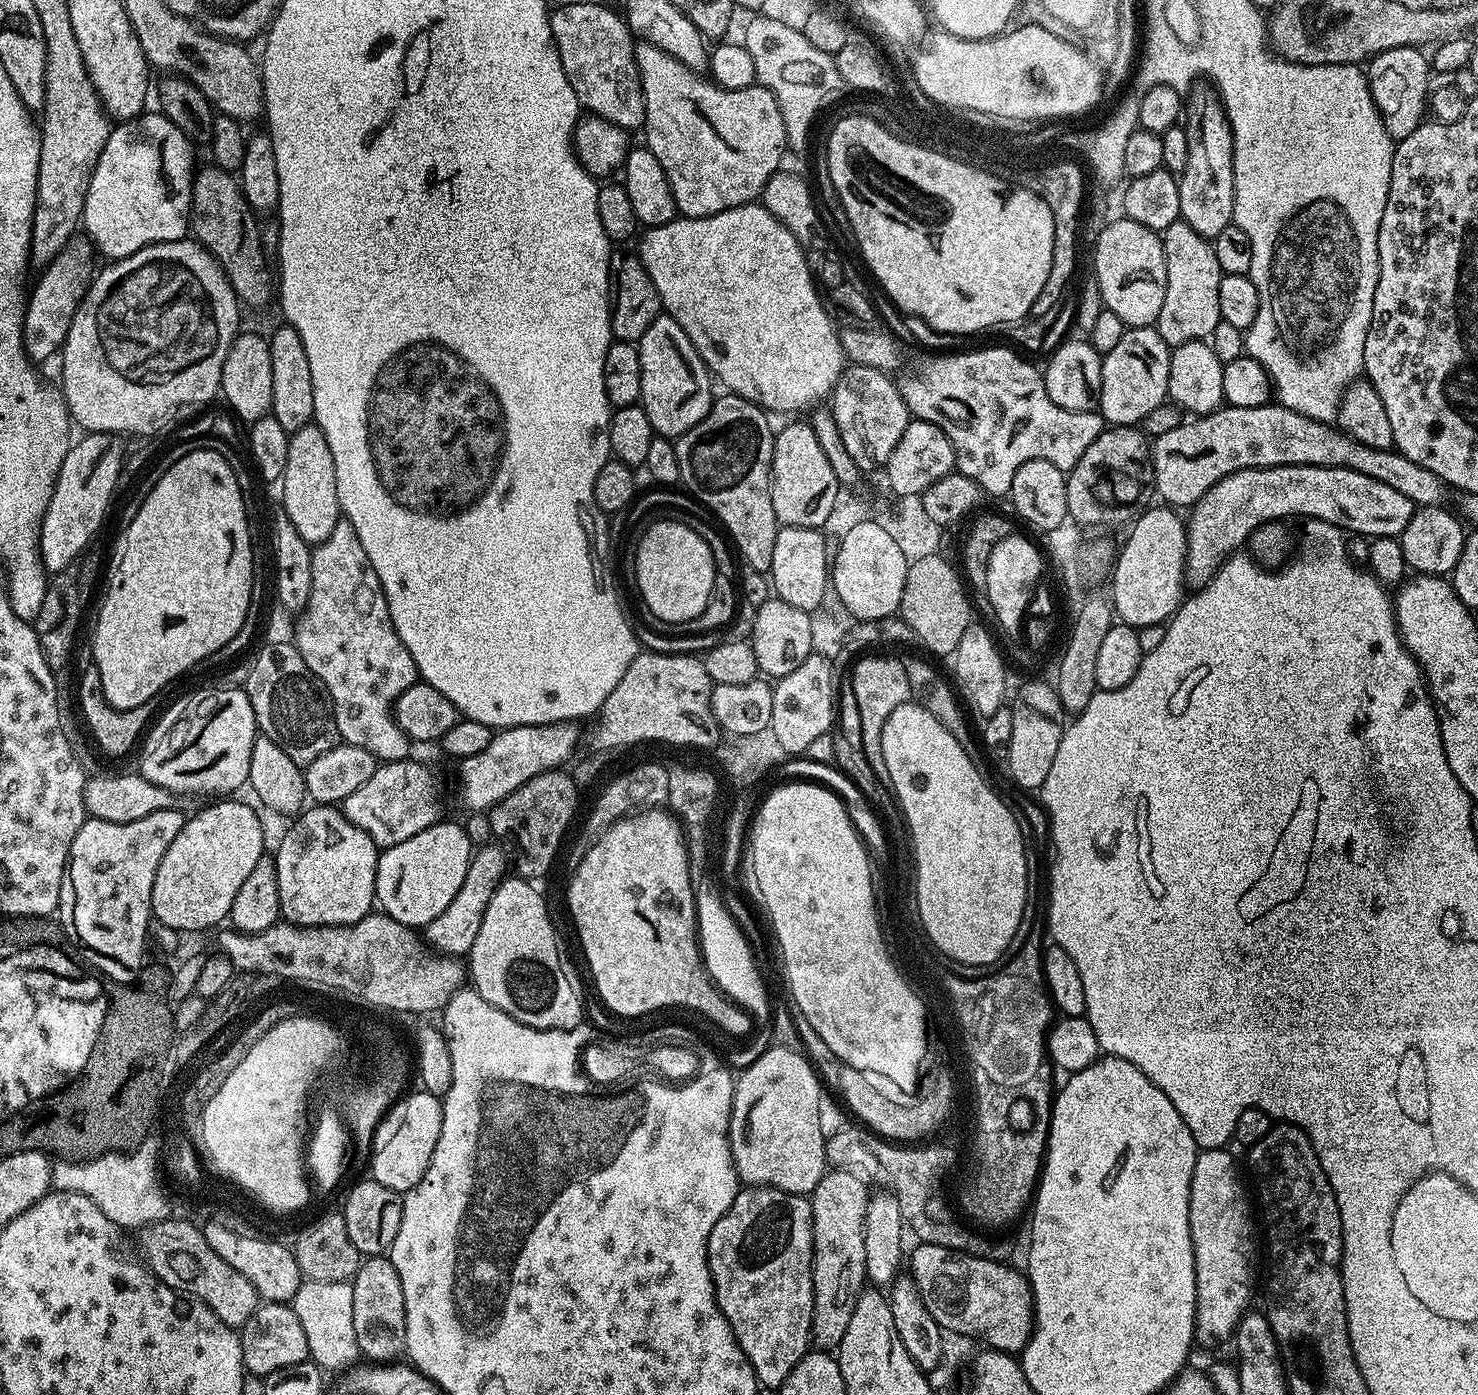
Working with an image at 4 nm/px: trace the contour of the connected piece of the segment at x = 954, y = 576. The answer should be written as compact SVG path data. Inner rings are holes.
M937 554L928 558L919 559L918 562L909 564L906 574L906 586L902 586L902 602L898 613L901 620L910 626L913 637L928 652L936 656L951 657L955 653L958 642L962 642L962 634L966 634L968 625L973 623L972 604L968 601L969 589L962 579L961 573L948 560L943 560L943 555Z

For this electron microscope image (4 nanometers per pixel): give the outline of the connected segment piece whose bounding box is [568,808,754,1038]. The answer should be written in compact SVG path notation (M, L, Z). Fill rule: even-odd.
M650 808L647 810L637 810L617 824L612 824L590 846L590 850L575 865L576 873L572 876L572 881L568 884L568 912L572 915L572 920L576 923L576 932L580 935L580 944L584 947L584 960L588 963L588 968L592 971L592 980L596 983L596 992L604 999L604 1004L612 1012L617 1012L620 1016L644 1016L647 1012L659 1013L668 1004L696 1004L696 1008L702 1009L705 1021L717 1024L724 1032L729 1032L732 1038L743 1038L753 1031L754 1025L750 1018L741 1011L737 1004L724 997L719 988L708 988L708 980L704 980L704 972L700 972L700 960L696 960L696 948L692 948L692 931L690 923L693 923L692 909L694 905L693 887L691 875L688 873L688 854L685 844L685 829L680 820L671 811L660 808Z

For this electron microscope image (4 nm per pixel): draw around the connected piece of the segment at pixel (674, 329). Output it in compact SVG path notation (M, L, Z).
M667 314L658 315L654 318L654 322L650 322L646 334L642 334L642 338L638 341L638 347L642 362L642 390L638 403L643 408L646 418L650 418L653 433L669 438L686 434L686 430L698 426L698 422L702 422L702 418L706 418L706 414L712 409L714 399L712 373L708 371L698 350L694 350L694 342L686 338L686 330L682 330L682 326L678 326L678 322L674 322L674 318L670 318Z

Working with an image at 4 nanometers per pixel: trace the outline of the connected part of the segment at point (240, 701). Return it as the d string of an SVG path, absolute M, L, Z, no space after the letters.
M223 686L218 693L209 693L205 697L201 697L201 695L191 697L189 694L182 696L181 700L174 701L165 712L163 709L155 723L147 729L142 740L142 747L139 749L139 752L141 751L139 775L162 786L177 797L224 798L229 794L239 793L236 791L240 787L243 789L248 783L250 754L254 750L254 742L258 735L250 698L240 686L236 686L236 688Z

